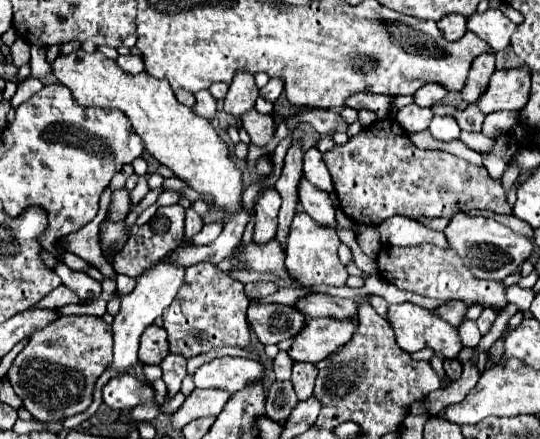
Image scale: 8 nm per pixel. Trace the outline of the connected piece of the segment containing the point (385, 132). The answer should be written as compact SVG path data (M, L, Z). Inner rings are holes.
M395 119L375 121L371 127L361 129L361 133L349 137L345 145L335 145L323 153L323 161L333 177L341 209L357 223L379 225L393 215L411 219L449 217L455 211L471 209L511 213L501 181L491 179L487 169L447 151L415 147Z

